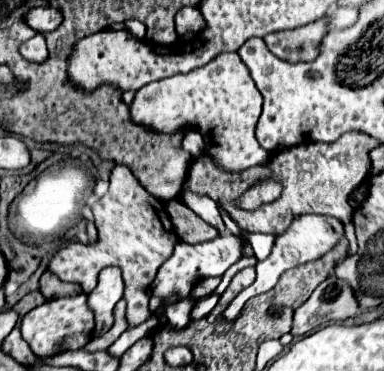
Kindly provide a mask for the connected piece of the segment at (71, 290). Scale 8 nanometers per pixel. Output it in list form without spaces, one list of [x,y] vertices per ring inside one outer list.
[[[46,270],[40,278],[40,292],[46,298],[58,298],[58,296],[74,296],[74,294],[82,294],[82,288],[76,284],[66,284],[62,280],[58,280],[58,276],[54,276],[50,270]]]

